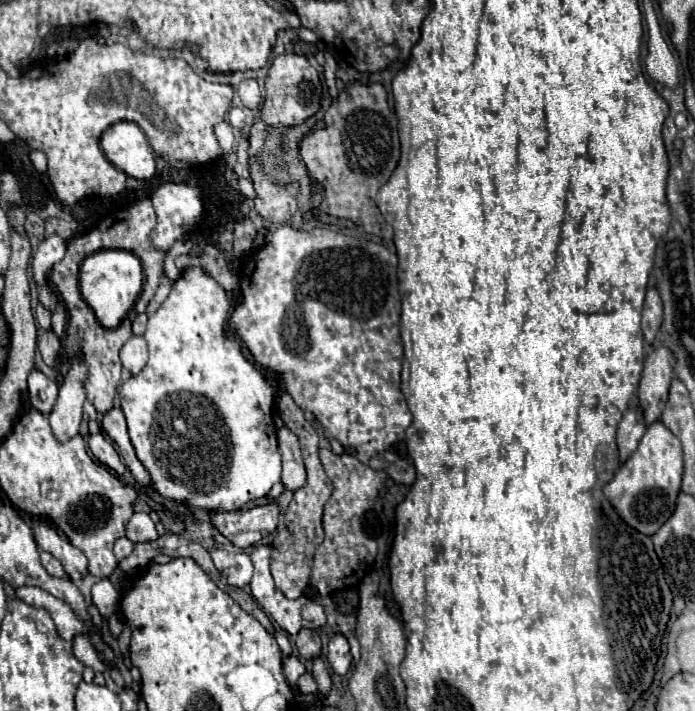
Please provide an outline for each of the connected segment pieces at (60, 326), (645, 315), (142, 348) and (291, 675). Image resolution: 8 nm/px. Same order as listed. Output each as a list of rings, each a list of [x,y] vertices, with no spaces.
[[[58,301],[56,307],[54,307],[54,311],[52,311],[52,331],[54,331],[60,339],[62,339],[64,333],[66,333],[66,319],[68,319],[66,309],[64,309],[62,301]]]
[[[650,287],[646,291],[646,301],[644,301],[644,311],[642,311],[642,333],[644,333],[648,343],[654,341],[660,325],[662,325],[660,293],[656,287]]]
[[[132,335],[124,347],[120,349],[120,359],[122,359],[122,365],[132,373],[140,373],[142,367],[146,365],[148,361],[148,345],[144,341],[142,335]]]
[[[290,655],[290,657],[284,657],[284,675],[286,675],[286,681],[290,683],[290,685],[294,685],[296,683],[296,679],[300,677],[300,675],[304,675],[304,665],[294,657],[294,655]]]

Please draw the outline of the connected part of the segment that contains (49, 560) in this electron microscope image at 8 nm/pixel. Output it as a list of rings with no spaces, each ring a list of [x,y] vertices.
[[[40,551],[40,561],[44,565],[44,569],[52,575],[52,577],[66,577],[66,571],[62,567],[62,563],[58,559],[54,559],[50,553],[46,551]]]

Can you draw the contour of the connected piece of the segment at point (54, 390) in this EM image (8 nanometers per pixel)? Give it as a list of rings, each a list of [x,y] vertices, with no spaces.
[[[32,369],[28,375],[28,391],[30,391],[30,403],[34,409],[42,413],[50,413],[52,405],[56,403],[58,395],[58,383],[48,379],[42,371]]]

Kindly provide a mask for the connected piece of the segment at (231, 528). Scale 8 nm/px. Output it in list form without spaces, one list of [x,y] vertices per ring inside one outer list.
[[[268,503],[248,511],[220,511],[212,513],[214,527],[228,537],[234,545],[246,549],[256,545],[264,535],[272,533],[278,525],[278,505]]]

